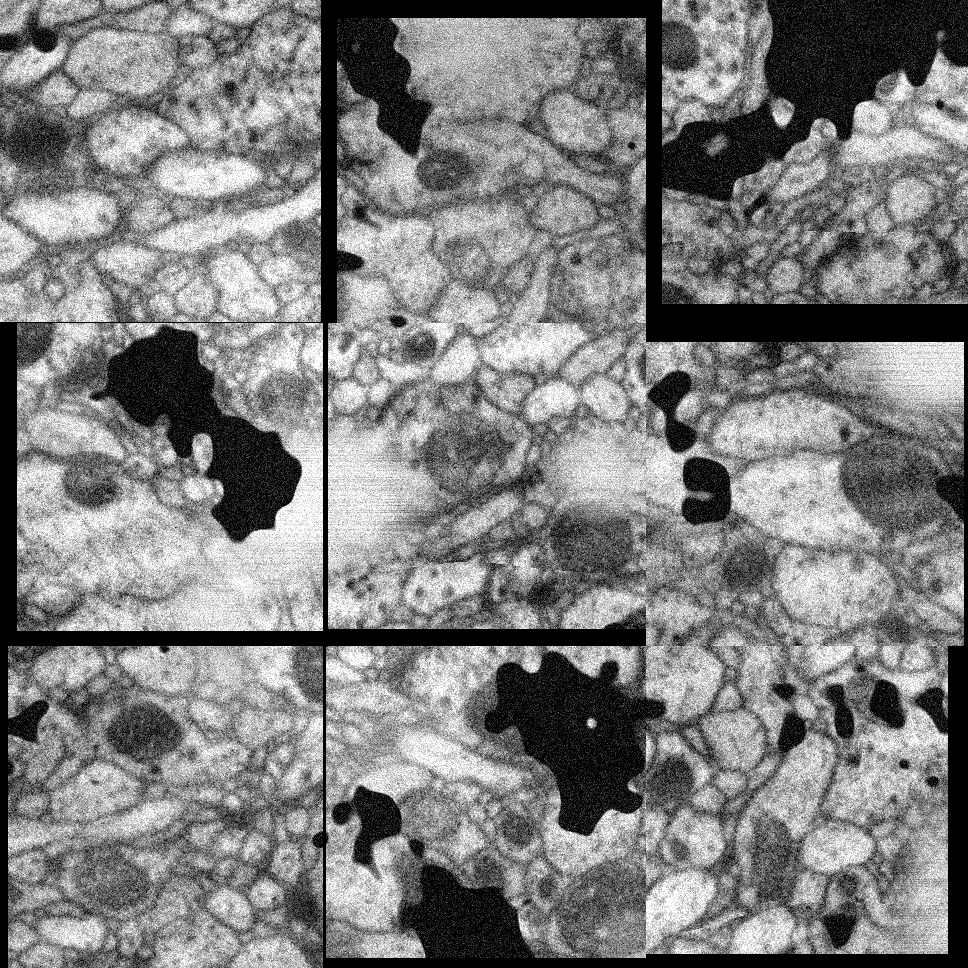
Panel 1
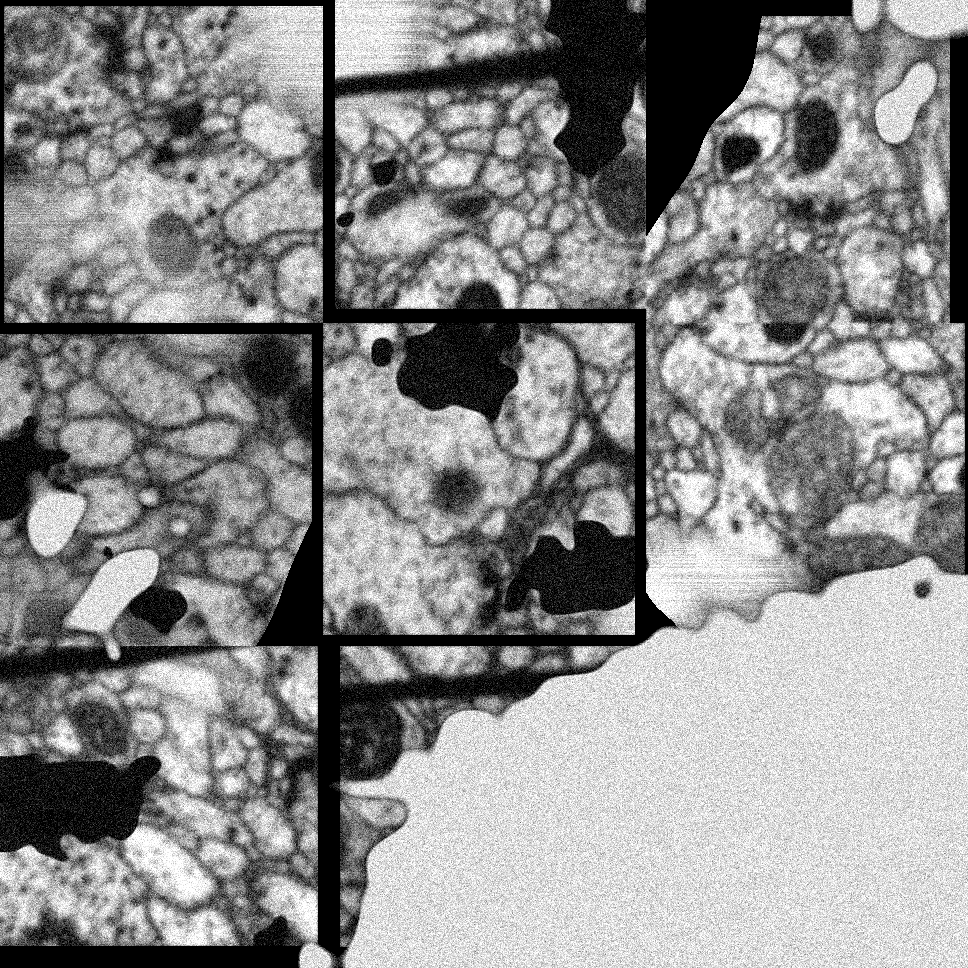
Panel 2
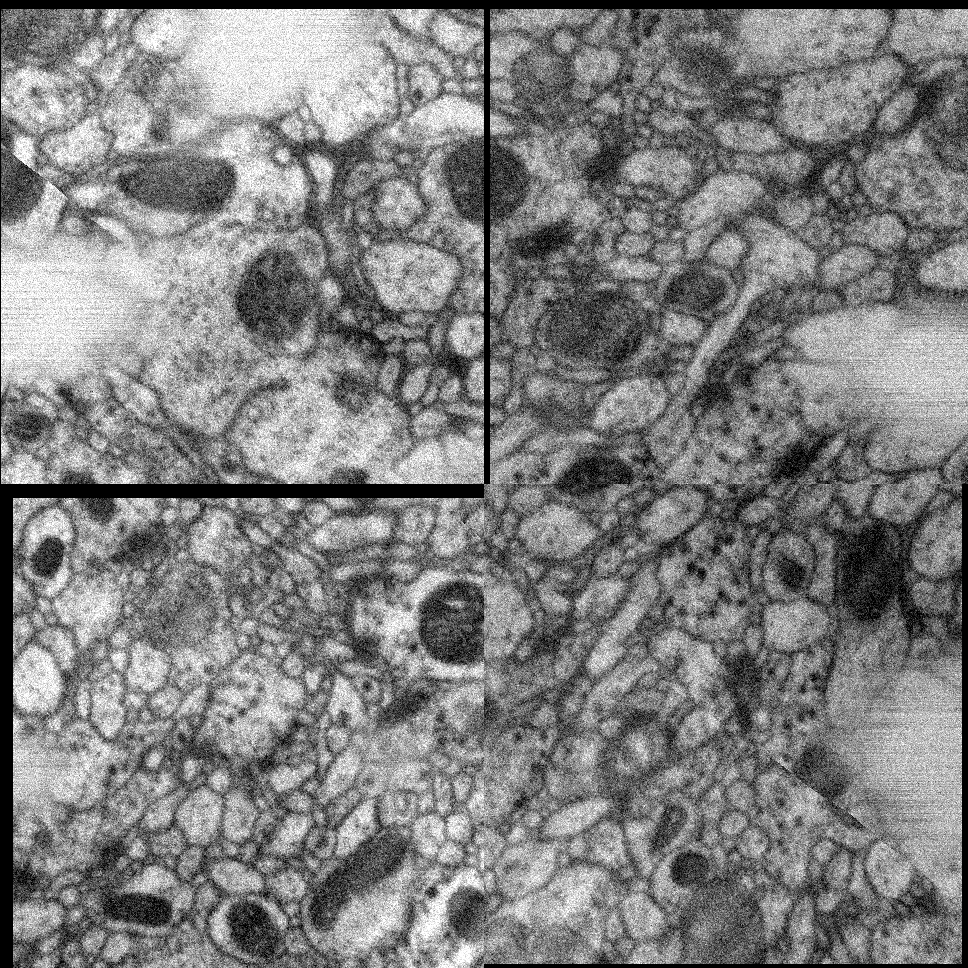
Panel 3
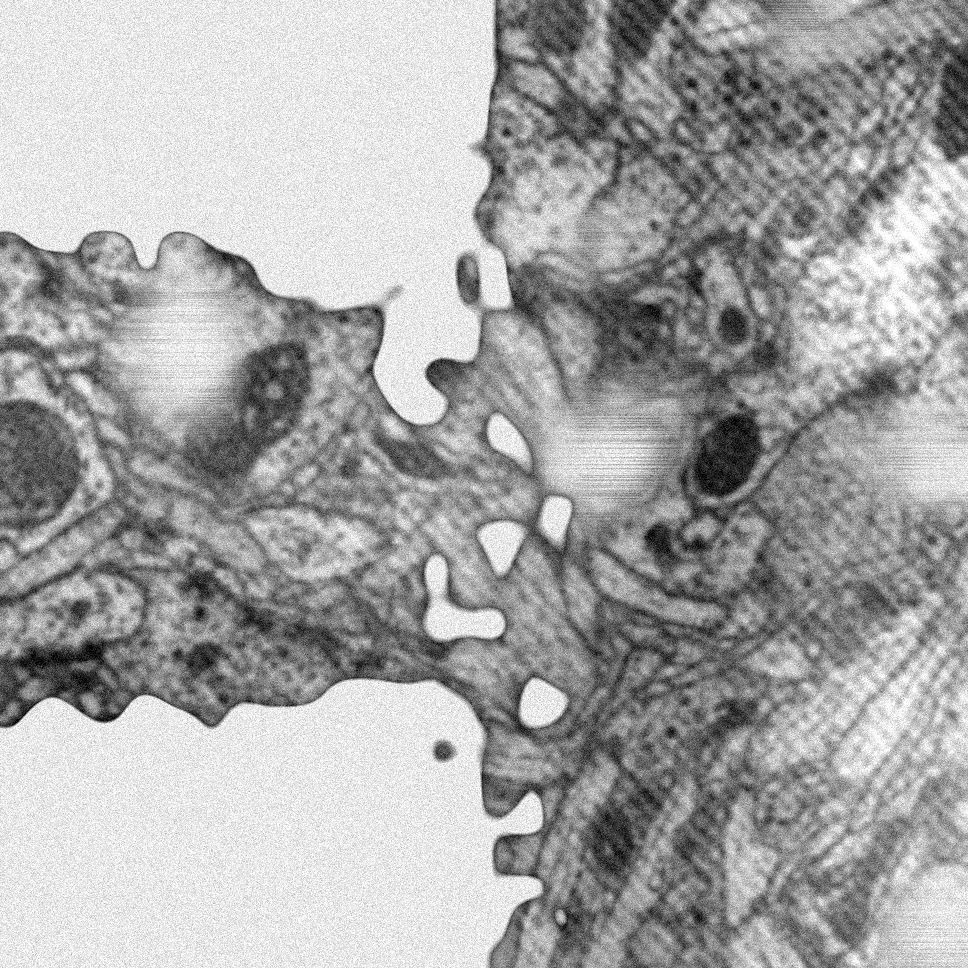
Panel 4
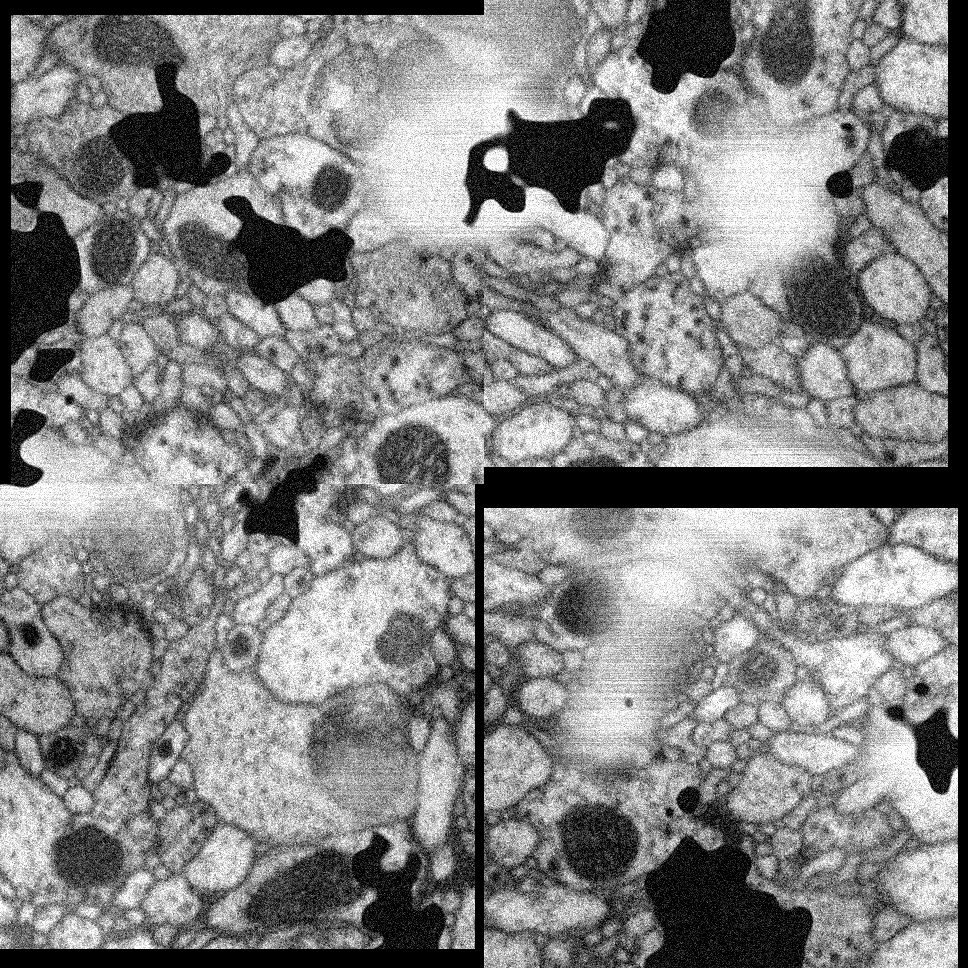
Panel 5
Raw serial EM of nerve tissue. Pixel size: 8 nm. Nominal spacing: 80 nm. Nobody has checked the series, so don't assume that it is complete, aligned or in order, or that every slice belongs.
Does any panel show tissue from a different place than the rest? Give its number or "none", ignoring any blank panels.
4

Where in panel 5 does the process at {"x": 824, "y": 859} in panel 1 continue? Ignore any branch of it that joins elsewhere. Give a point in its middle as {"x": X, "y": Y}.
{"x": 725, "y": 267}

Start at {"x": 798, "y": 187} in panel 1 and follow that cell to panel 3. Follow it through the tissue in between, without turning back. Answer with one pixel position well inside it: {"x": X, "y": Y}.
{"x": 340, "y": 777}

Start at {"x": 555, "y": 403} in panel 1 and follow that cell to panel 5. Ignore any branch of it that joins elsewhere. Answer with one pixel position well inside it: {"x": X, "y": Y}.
{"x": 583, "y": 232}

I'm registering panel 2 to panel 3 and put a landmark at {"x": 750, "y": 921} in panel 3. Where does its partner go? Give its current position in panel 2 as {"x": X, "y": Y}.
{"x": 15, "y": 257}

